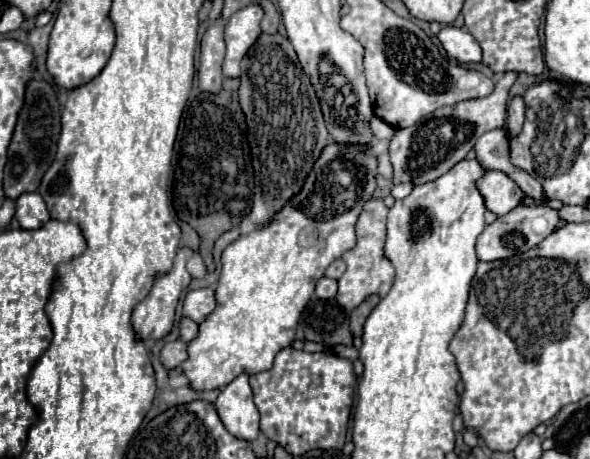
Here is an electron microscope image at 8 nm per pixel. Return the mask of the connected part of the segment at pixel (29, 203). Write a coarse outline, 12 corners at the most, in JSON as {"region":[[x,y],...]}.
{"region":[[38,191],[16,199],[22,229],[38,229],[50,219]]}

